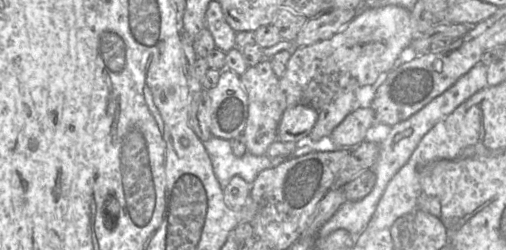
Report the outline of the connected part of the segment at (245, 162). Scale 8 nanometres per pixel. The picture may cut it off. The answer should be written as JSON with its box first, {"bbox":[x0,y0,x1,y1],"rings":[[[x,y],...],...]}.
{"bbox":[203,136,272,185],"rings":[[[212,136],[203,144],[219,182],[240,176],[252,185],[260,172],[272,168],[271,158],[267,154],[255,156],[246,152],[242,157],[236,157],[229,140]]]}

